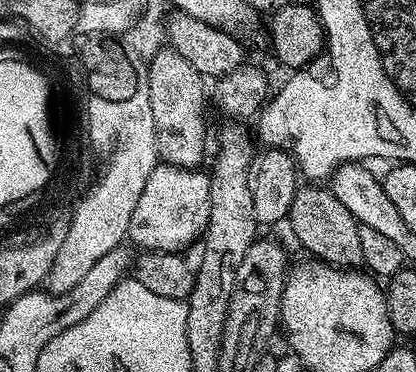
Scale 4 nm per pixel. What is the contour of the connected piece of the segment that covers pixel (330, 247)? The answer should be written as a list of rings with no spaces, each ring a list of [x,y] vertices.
[[[306,184],[294,193],[290,205],[288,227],[294,238],[307,250],[307,255],[328,266],[339,268],[358,268],[362,266],[360,252],[359,222],[344,208],[330,188],[321,190],[321,185]]]

